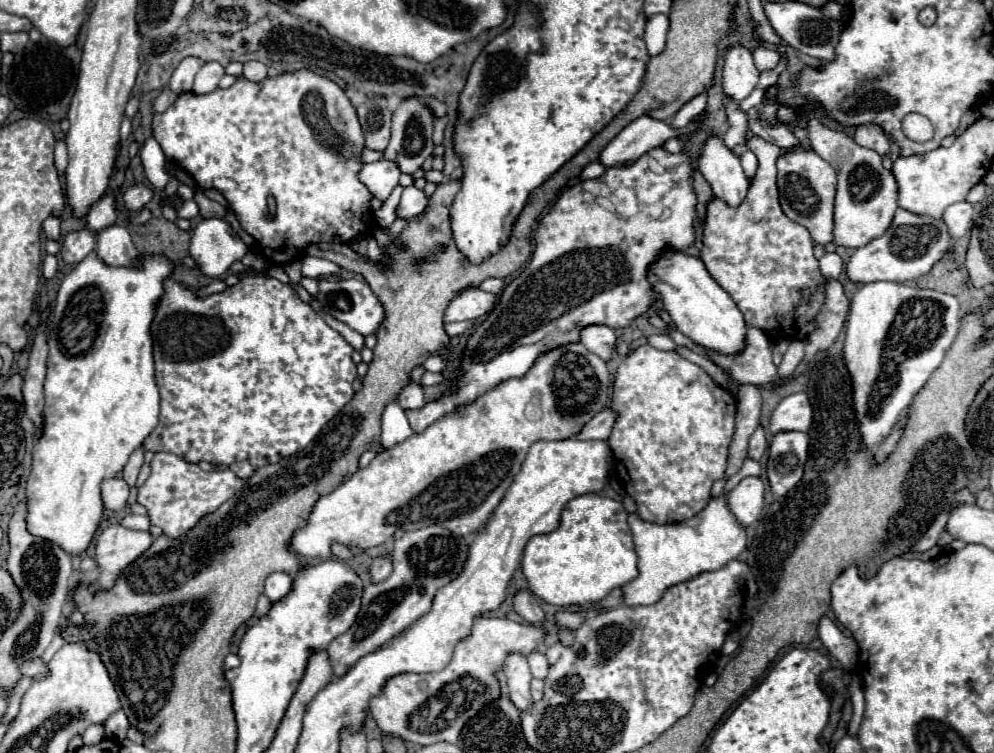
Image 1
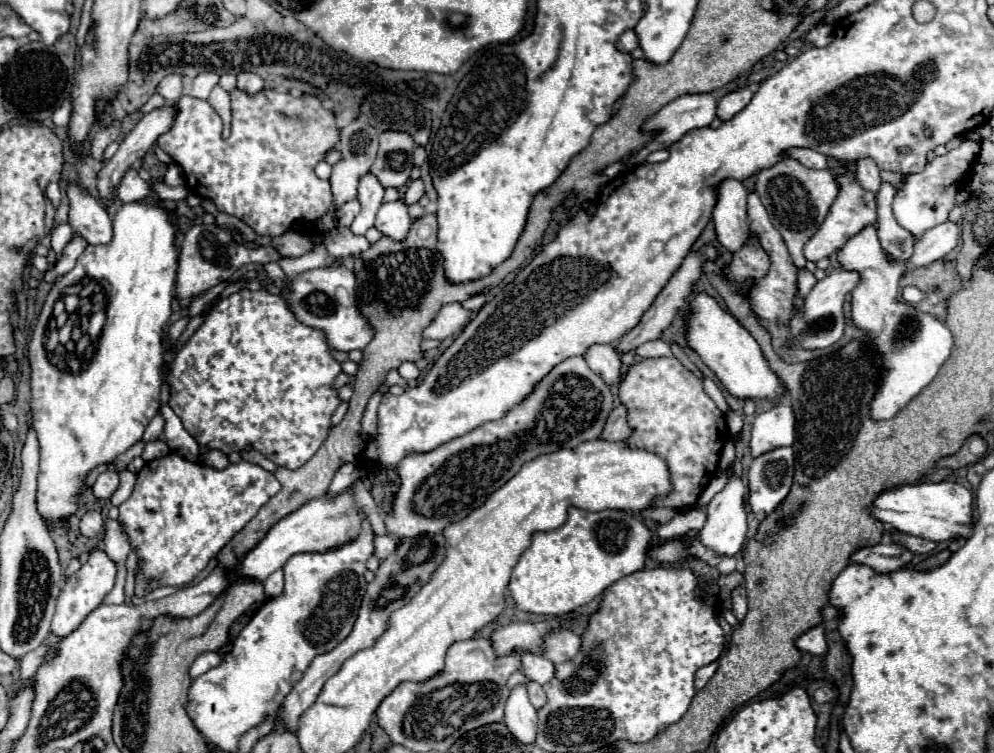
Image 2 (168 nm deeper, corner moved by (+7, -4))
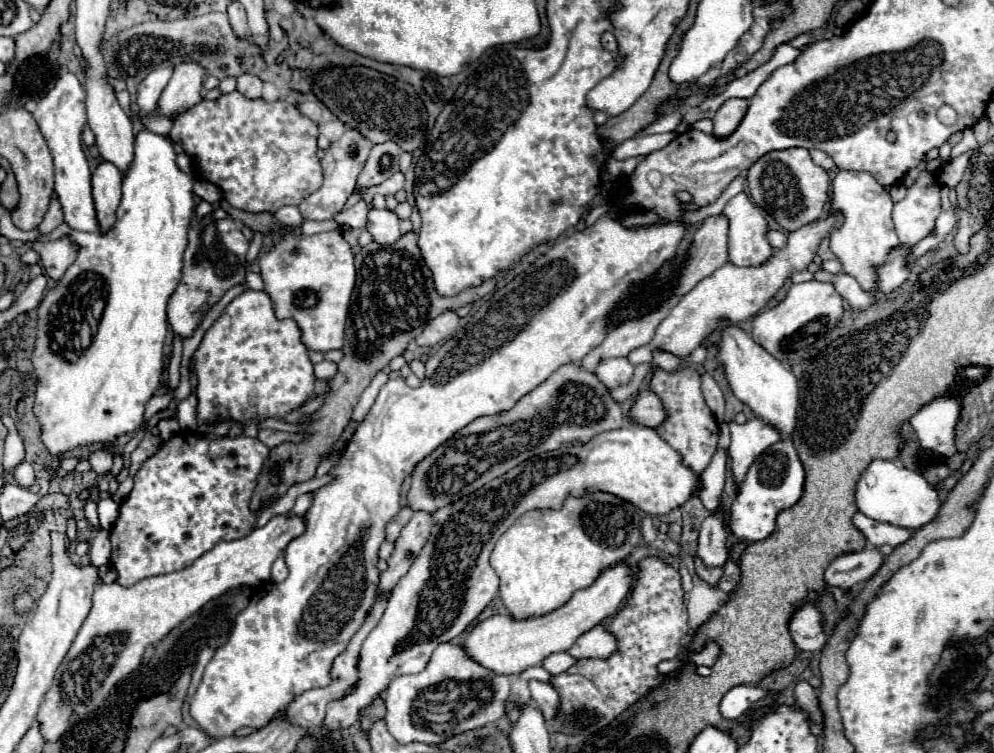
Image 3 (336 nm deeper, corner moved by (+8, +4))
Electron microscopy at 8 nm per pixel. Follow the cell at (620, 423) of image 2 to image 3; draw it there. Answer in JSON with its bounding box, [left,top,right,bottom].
[629,391,665,427]

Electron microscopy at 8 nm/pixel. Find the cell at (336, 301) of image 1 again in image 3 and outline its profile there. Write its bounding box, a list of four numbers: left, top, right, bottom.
[259,231,355,353]

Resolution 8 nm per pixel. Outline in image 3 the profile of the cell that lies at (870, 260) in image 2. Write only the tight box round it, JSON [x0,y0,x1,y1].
[829,171,899,291]

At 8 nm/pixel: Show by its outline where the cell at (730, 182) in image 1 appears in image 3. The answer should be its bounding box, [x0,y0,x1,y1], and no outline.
[723,191,773,267]

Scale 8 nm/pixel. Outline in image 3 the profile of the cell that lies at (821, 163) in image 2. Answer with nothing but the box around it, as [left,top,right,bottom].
[809,149,835,171]

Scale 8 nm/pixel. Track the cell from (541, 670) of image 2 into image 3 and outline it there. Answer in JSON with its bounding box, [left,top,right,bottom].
[541,653,575,675]

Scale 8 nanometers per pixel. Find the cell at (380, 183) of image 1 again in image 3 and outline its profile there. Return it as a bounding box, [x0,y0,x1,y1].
[335,199,369,229]

